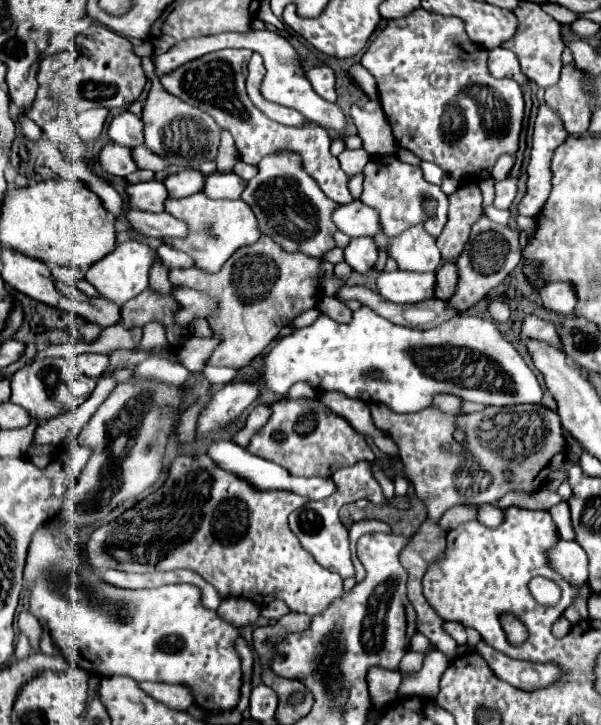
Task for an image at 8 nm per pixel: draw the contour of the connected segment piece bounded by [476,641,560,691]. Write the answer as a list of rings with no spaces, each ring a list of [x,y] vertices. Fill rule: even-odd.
[[[480,641],[476,645],[476,651],[488,661],[490,669],[506,683],[524,689],[524,691],[534,691],[540,687],[546,687],[554,679],[558,679],[560,671],[554,665],[544,665],[544,663],[532,663],[524,659],[512,659],[488,643]]]

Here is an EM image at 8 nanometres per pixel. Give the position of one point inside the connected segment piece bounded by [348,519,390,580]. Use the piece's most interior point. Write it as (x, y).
(365, 526)

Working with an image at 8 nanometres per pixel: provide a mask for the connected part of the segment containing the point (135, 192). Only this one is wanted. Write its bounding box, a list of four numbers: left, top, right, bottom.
[128,181,168,213]

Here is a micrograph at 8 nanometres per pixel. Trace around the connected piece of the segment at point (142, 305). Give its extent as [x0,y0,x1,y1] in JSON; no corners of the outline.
[122,287,188,341]

